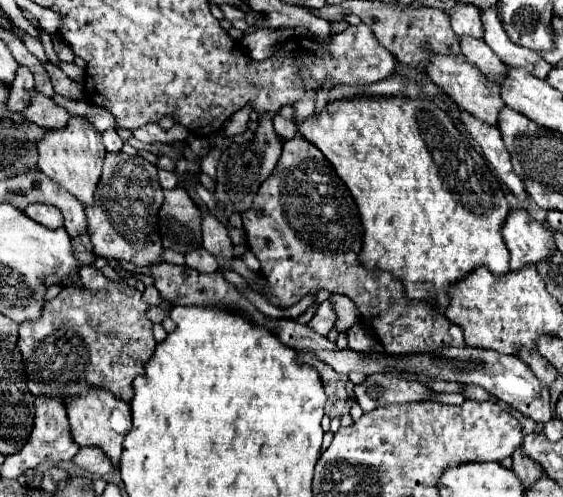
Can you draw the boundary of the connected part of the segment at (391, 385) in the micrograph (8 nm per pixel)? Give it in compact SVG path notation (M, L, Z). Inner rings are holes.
M375 373L365 379L365 383L355 387L355 399L365 413L391 405L391 403L409 403L409 401L429 401L437 393L423 385L417 379L399 377L399 375L383 375Z

